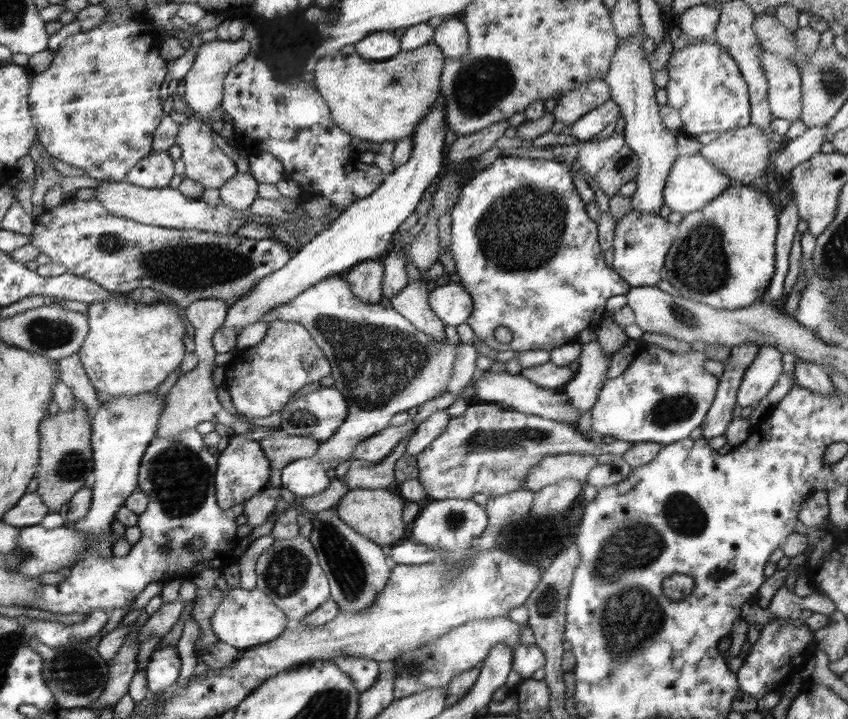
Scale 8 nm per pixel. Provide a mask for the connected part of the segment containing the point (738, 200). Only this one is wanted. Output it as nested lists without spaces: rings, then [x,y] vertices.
[[[732,184],[702,210],[685,214],[674,228],[674,239],[666,255],[664,278],[686,297],[717,309],[734,310],[760,302],[775,273],[776,221],[774,201],[757,185]]]

